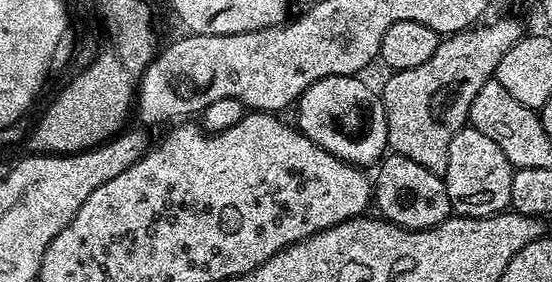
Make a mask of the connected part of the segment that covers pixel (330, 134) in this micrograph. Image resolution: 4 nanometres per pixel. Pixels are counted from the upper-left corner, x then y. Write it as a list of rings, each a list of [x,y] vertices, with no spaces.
[[[358,75],[324,77],[298,98],[296,126],[320,149],[328,149],[343,163],[352,163],[363,169],[377,164],[388,151],[388,121],[381,94],[374,91]]]

